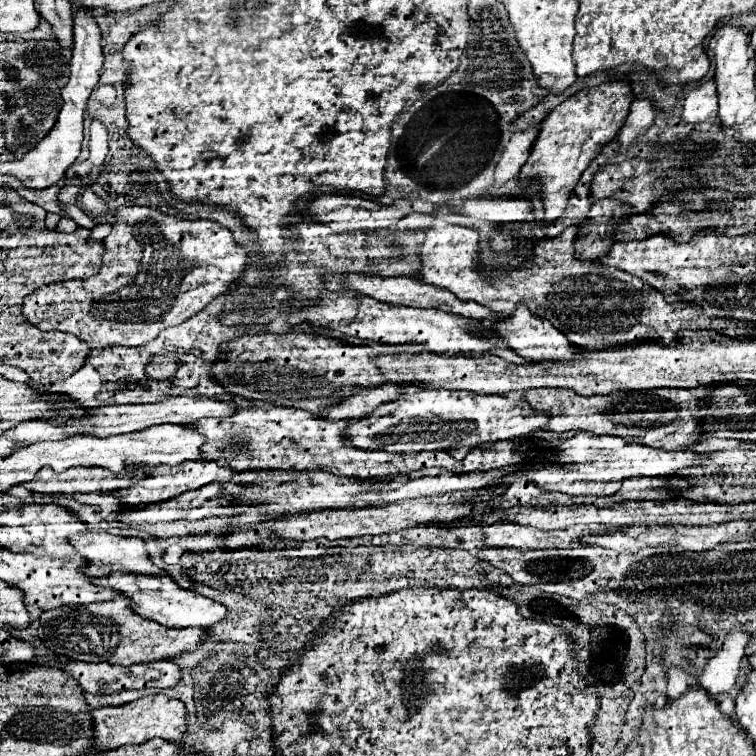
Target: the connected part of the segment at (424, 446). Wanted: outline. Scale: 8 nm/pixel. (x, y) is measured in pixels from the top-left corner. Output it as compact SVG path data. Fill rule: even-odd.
M423 389L417 393L405 393L395 401L387 401L371 413L371 417L363 417L363 421L351 421L343 433L355 449L383 449L389 453L419 453L419 451L439 451L455 445L481 445L489 441L507 441L513 437L529 435L541 429L549 421L549 415L535 413L521 397L515 393L509 397L503 395L477 395L471 391L447 391L447 389Z

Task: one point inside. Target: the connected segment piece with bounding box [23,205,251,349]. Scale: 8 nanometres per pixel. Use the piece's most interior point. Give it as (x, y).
(150, 279)

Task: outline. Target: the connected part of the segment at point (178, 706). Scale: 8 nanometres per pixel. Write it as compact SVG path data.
M163 693L147 695L121 707L91 709L91 719L95 721L95 751L117 749L125 743L143 743L155 737L165 741L179 741L187 731L185 705L179 699L171 699Z

